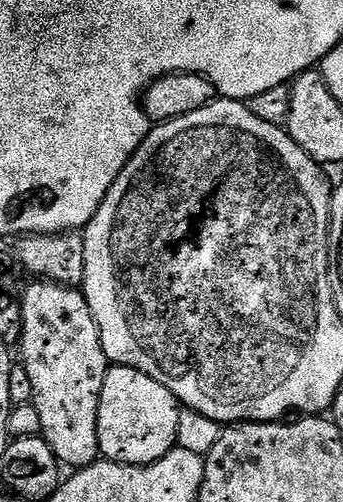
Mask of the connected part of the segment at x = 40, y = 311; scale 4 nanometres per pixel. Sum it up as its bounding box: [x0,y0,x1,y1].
[17,279,109,471]

